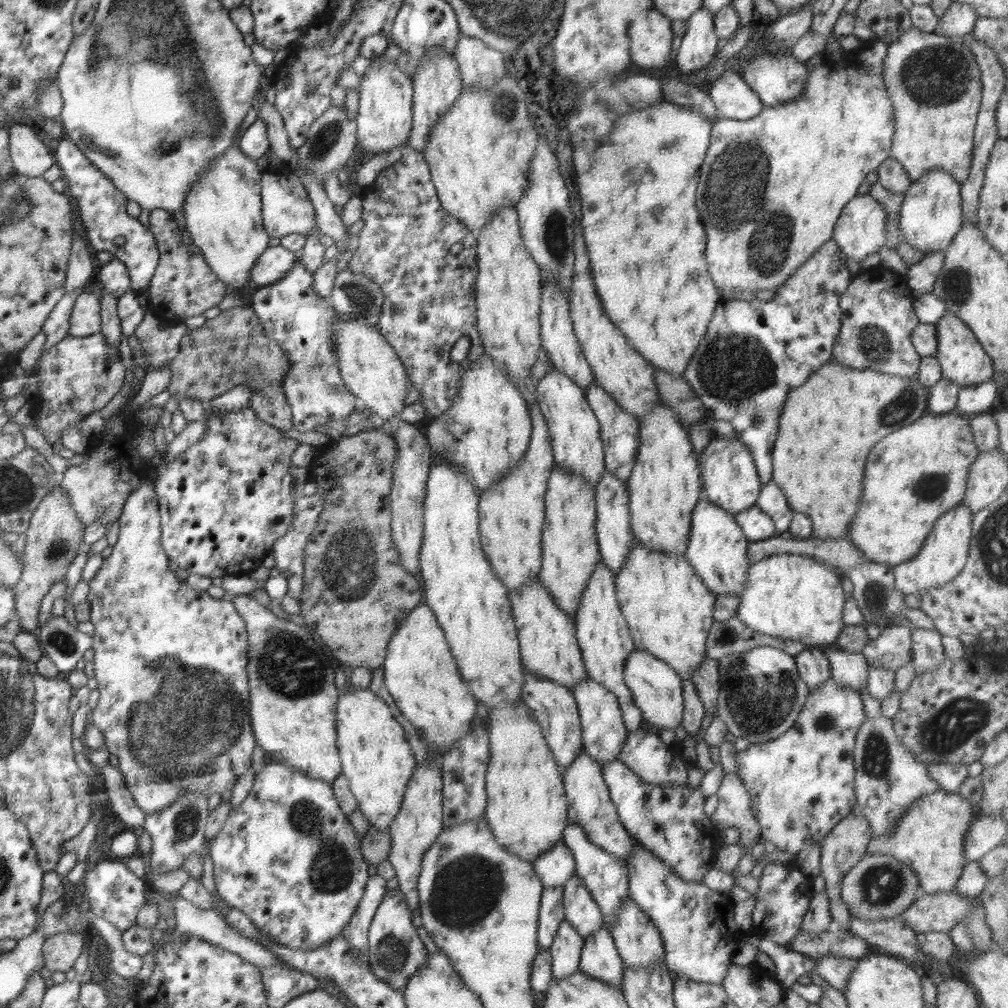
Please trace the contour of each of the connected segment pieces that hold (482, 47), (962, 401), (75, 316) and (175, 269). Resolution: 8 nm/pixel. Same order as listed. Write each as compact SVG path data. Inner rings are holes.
M460 33L453 52L466 89L488 89L506 73L502 54L473 35Z
M993 379L977 385L961 387L954 413L970 417L991 412L993 402L996 400L998 394L999 390Z
M89 288L82 290L70 315L68 334L74 337L87 337L100 333L102 324L102 304L99 302L99 296Z
M152 209L149 222L148 228L158 245L160 260L147 287L150 289L150 298L146 308L156 315L159 322L173 327L188 317L202 315L208 308L218 306L230 288L212 272L201 253L194 254L183 244L174 214L164 209Z

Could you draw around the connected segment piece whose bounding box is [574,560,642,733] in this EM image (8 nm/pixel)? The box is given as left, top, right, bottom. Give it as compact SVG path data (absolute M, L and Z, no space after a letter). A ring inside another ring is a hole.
M600 560L596 563L596 569L592 571L592 577L588 579L578 609L576 609L576 640L581 650L581 657L584 663L587 676L596 682L604 685L608 691L618 697L622 718L628 733L636 731L642 726L640 709L634 704L631 690L626 686L623 669L628 655L634 650L634 642L630 636L628 623L620 610L618 604L615 576L608 570L606 563Z

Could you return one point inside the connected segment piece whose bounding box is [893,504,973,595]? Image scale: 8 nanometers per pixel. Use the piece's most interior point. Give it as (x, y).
(945, 552)

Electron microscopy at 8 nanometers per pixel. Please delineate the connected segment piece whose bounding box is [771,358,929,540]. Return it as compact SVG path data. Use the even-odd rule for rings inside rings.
M833 358L816 369L804 384L788 391L772 447L772 480L784 491L793 512L810 517L812 534L822 540L847 538L846 528L862 494L862 472L870 448L878 440L888 437L888 434L924 417L927 414L928 399L928 388L921 385L917 377L910 379L872 369L860 370L838 363Z

